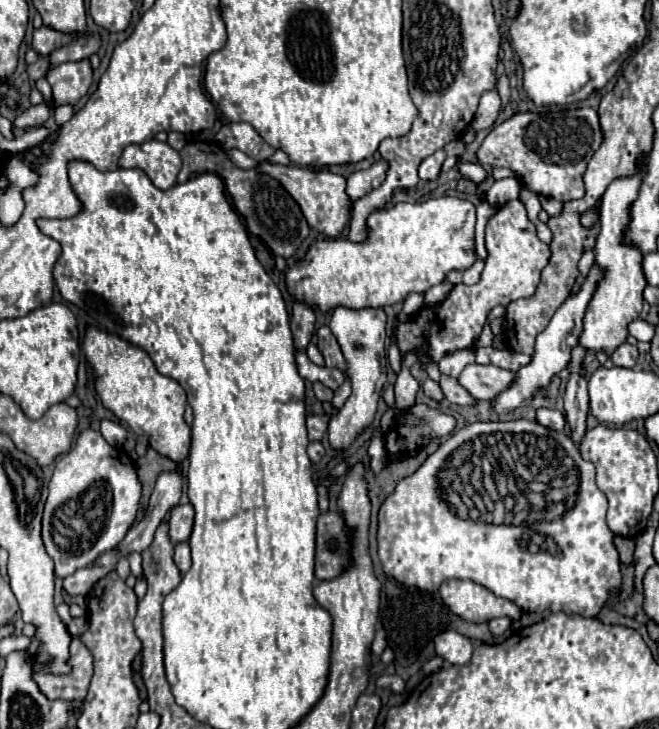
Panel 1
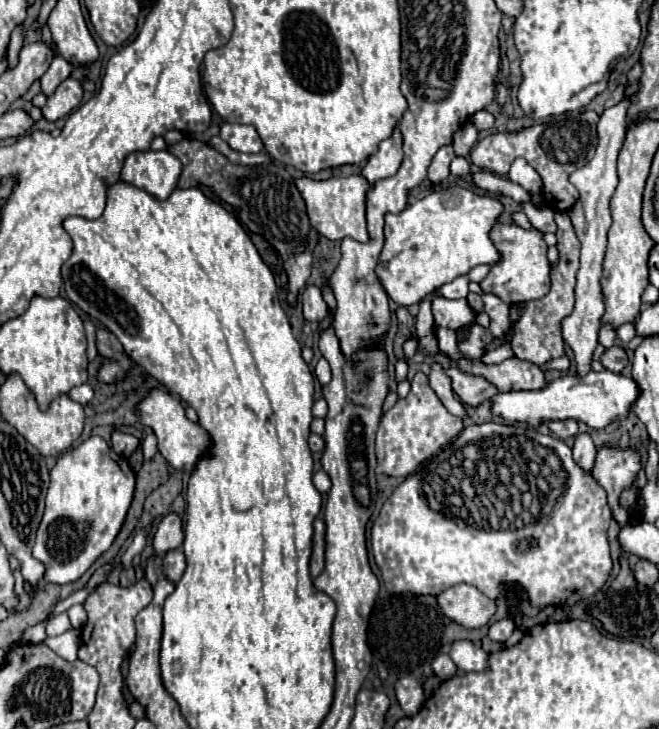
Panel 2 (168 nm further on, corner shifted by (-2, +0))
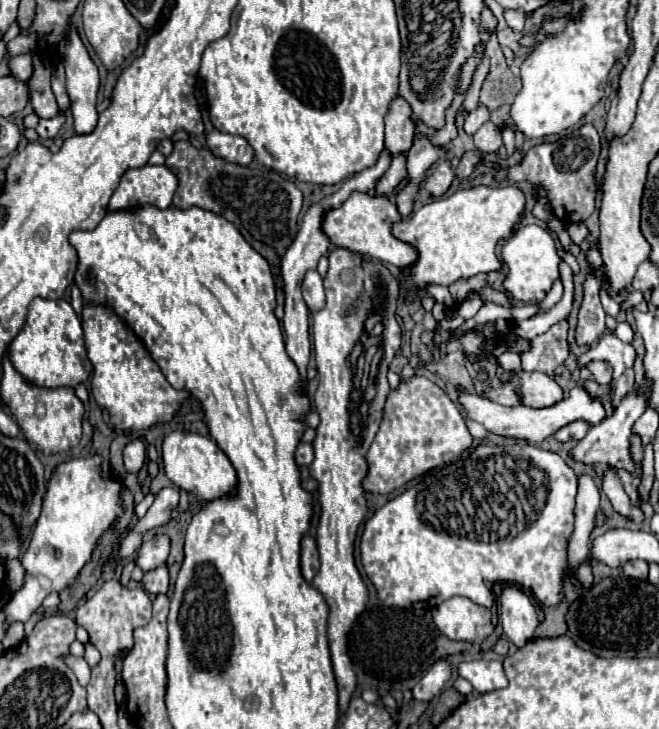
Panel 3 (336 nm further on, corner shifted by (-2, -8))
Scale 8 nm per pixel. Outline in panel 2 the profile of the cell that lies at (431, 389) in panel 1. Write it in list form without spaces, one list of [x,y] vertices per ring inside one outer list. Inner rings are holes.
[[[431,364],[431,374],[429,374],[429,386],[433,388],[433,392],[439,396],[439,400],[443,402],[443,406],[455,414],[455,416],[465,416],[463,404],[455,398],[453,390],[451,390],[451,380],[447,378],[447,374],[443,372],[443,368],[439,364]]]

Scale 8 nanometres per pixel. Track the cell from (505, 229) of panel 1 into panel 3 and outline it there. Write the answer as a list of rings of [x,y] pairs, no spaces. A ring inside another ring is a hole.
[[[521,226],[515,232],[515,236],[511,236],[503,244],[501,258],[509,268],[509,276],[503,284],[503,288],[517,302],[541,302],[545,298],[545,294],[551,290],[553,282],[559,280],[561,256],[557,254],[557,246],[555,246],[551,232],[541,226]]]

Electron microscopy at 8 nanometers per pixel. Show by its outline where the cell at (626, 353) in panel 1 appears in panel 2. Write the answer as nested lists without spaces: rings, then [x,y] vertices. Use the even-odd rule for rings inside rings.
[[[621,344],[611,346],[609,350],[605,350],[605,354],[601,356],[601,364],[611,370],[611,372],[621,372],[627,366],[629,358],[627,358],[627,348]]]

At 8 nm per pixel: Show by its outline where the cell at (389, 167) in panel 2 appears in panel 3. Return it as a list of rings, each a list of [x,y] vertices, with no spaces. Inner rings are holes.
[[[399,94],[391,100],[387,116],[385,116],[385,146],[391,150],[391,154],[407,152],[413,144],[413,110],[405,98]]]

